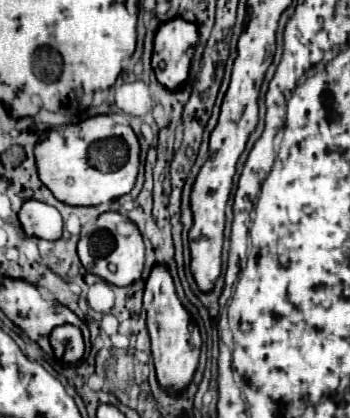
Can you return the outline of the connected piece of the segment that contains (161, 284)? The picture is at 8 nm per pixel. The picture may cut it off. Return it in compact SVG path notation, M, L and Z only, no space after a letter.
M155 265L147 283L145 283L145 297L143 307L147 311L147 329L151 335L151 351L155 359L157 379L163 383L167 391L175 395L175 391L181 391L191 381L197 361L199 361L199 349L201 349L201 335L199 327L193 325L193 319L189 311L183 307L183 303L177 297L173 277L165 265Z

